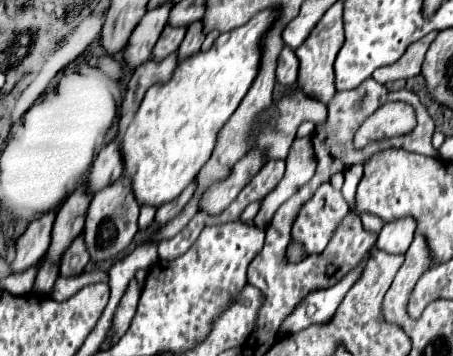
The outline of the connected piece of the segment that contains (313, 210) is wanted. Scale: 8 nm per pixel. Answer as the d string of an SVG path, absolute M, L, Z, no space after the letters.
M323 184L323 188L319 188L313 194L313 198L301 208L301 212L299 212L299 216L297 216L295 224L293 224L293 230L291 230L293 242L301 244L307 256L321 254L325 250L325 246L329 244L331 236L333 236L333 228L337 228L337 220L341 220L347 212L349 212L349 206L341 198L341 192L331 188L331 184Z

